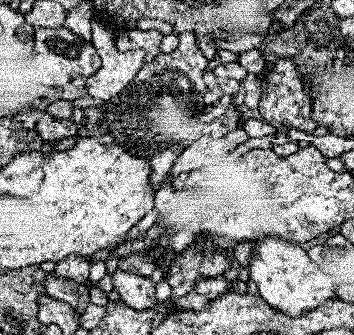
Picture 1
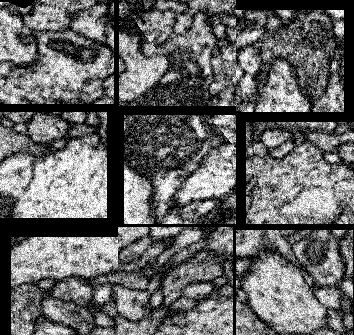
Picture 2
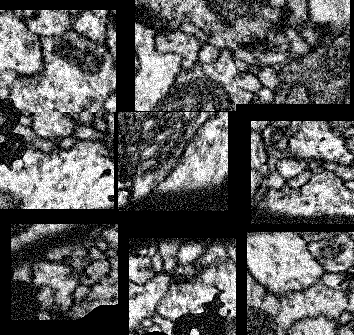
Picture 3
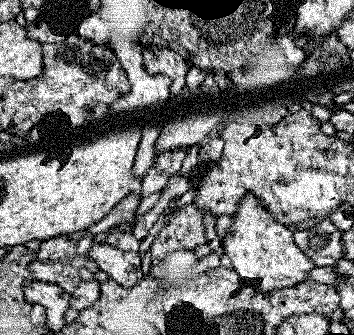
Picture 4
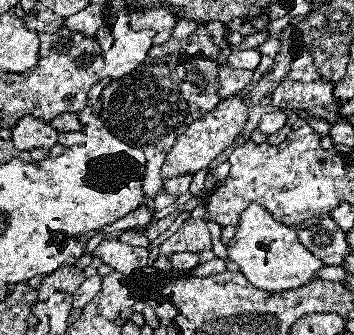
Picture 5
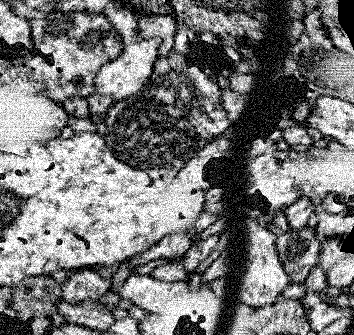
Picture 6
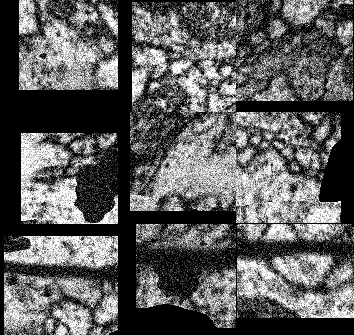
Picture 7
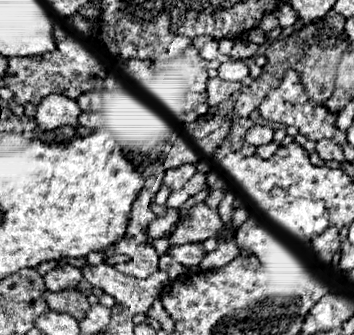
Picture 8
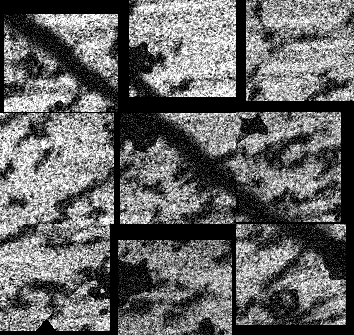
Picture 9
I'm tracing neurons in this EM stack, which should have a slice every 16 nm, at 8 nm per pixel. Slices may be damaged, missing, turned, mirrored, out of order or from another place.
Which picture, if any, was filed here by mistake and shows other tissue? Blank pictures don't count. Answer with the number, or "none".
9

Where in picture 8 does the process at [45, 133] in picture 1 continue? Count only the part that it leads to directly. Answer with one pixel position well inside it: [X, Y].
[55, 110]

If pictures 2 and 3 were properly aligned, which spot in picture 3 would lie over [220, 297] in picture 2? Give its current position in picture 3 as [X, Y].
[217, 263]

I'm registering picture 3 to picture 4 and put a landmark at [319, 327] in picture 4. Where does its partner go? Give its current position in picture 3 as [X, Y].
[327, 332]

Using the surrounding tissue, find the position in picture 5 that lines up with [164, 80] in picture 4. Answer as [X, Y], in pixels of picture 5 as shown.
[150, 33]

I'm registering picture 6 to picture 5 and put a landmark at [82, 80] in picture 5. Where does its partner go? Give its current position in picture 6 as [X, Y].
[89, 62]

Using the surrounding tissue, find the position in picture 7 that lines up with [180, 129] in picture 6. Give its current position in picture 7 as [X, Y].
[167, 112]

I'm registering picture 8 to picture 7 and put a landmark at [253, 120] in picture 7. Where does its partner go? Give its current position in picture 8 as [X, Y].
[279, 114]

